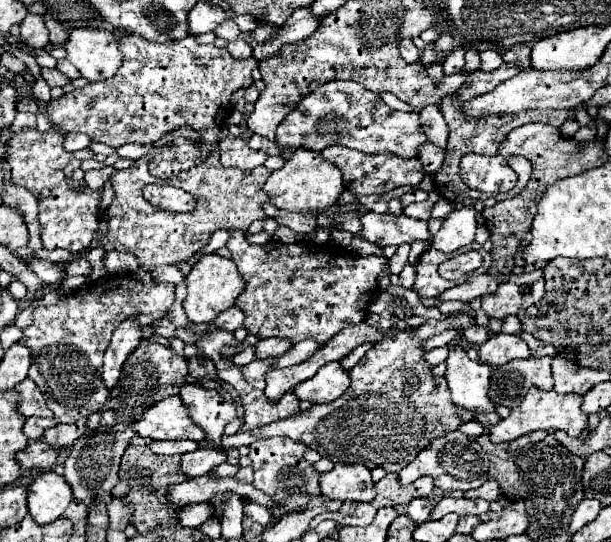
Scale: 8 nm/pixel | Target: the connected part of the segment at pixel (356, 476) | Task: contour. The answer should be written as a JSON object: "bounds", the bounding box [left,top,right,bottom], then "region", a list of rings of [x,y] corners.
{"bounds":[321,464,375,502],"region":[[[335,464],[331,472],[321,474],[321,494],[335,500],[371,502],[375,498],[371,470],[363,464]]]}

